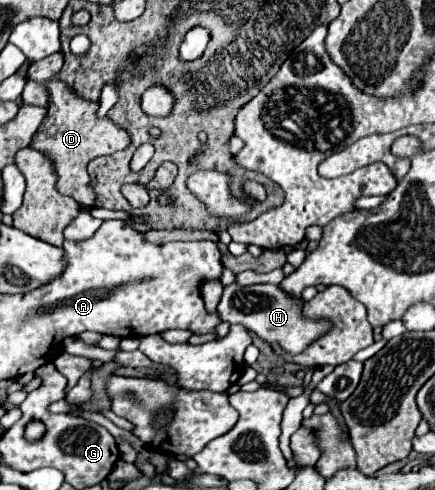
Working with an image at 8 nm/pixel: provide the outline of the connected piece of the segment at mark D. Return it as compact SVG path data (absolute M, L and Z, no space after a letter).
M52 53L50 57L42 59L42 61L34 61L30 63L28 69L28 77L40 83L46 83L50 87L50 101L48 101L48 113L40 125L40 129L36 131L36 135L32 137L32 147L40 149L48 159L52 159L54 163L54 171L58 175L58 191L62 195L74 195L74 199L78 199L78 203L82 207L94 207L94 191L90 189L90 179L86 173L86 165L100 155L110 155L114 151L120 151L124 147L128 147L130 139L128 133L118 129L114 123L110 123L108 117L96 119L96 109L98 103L90 103L86 99L76 97L72 91L68 91L64 87L64 83L52 79L54 73L60 71L64 63L62 53Z

